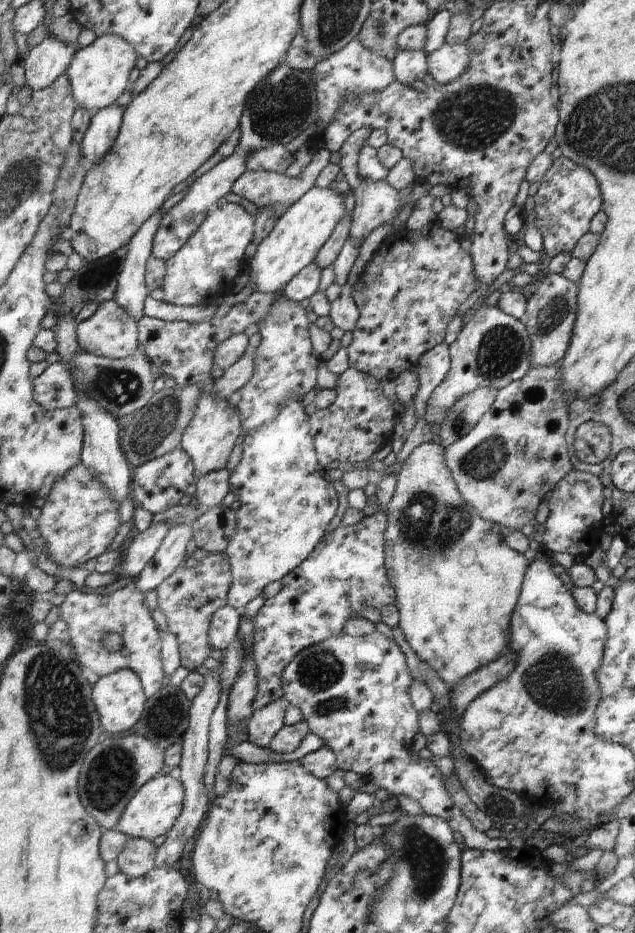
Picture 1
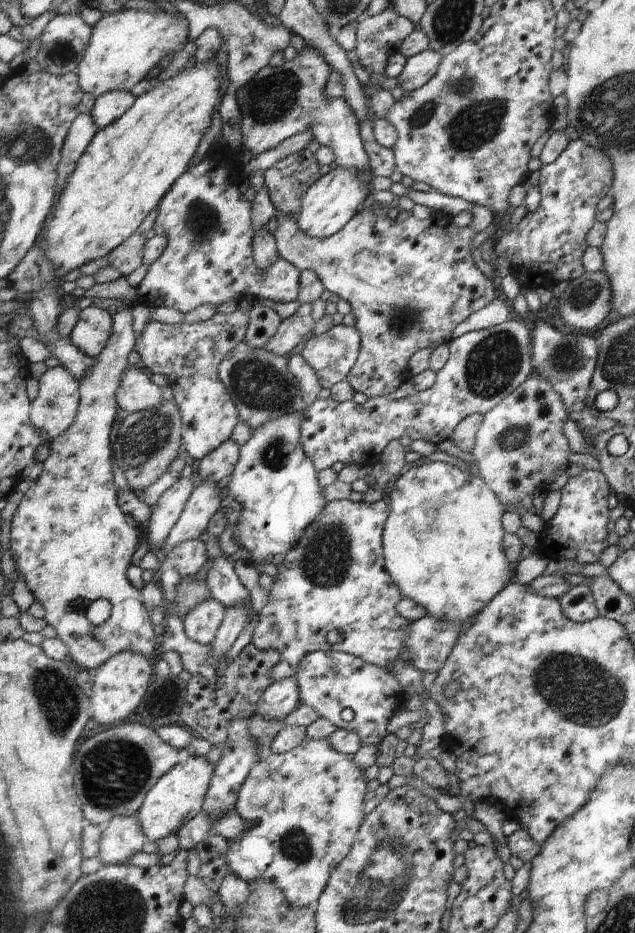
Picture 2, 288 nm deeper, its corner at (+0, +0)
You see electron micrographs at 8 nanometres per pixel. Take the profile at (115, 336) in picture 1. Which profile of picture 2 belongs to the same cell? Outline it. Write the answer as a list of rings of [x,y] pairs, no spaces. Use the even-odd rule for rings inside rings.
[[[87,306],[81,312],[81,318],[73,330],[71,340],[91,358],[97,358],[109,348],[109,340],[113,338],[115,316],[99,306]]]

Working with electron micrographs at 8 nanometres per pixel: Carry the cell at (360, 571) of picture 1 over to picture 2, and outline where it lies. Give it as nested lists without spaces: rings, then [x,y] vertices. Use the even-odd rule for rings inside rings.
[[[385,498],[375,504],[329,502],[325,514],[289,552],[289,560],[279,564],[279,576],[255,620],[253,632],[253,646],[281,654],[281,664],[273,668],[273,682],[297,678],[301,660],[319,650],[353,654],[389,672],[399,660],[411,664],[413,656],[407,648],[411,622],[397,612],[397,604],[405,600],[405,594],[385,566],[385,526],[391,512],[393,508]],[[331,630],[339,630],[345,640],[331,646],[327,642]]]

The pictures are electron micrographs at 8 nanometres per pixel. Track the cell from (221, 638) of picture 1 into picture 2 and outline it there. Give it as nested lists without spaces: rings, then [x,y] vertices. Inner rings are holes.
[[[207,600],[193,608],[189,616],[185,616],[185,634],[191,642],[197,644],[213,644],[217,640],[217,632],[221,624],[225,624],[227,608],[219,600]]]

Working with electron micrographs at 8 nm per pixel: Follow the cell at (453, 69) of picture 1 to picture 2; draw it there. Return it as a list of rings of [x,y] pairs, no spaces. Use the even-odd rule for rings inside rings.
[[[427,50],[427,52],[421,52],[419,56],[409,58],[403,74],[397,78],[403,92],[413,92],[423,88],[429,80],[435,78],[441,62],[443,62],[443,54],[437,50]]]

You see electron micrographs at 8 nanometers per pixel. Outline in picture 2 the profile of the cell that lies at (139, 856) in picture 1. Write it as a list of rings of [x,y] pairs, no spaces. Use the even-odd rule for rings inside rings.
[[[117,816],[113,822],[109,822],[107,828],[103,828],[101,836],[101,862],[105,866],[117,866],[127,864],[127,860],[135,854],[139,854],[149,838],[145,836],[145,830],[139,822],[139,818],[127,818]]]

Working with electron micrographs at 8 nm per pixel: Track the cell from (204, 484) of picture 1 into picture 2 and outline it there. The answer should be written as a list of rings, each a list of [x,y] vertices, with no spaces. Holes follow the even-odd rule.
[[[233,440],[229,444],[223,444],[217,448],[217,452],[211,452],[201,460],[199,464],[199,476],[201,482],[221,482],[225,476],[233,476],[237,464],[241,462],[241,446]]]

